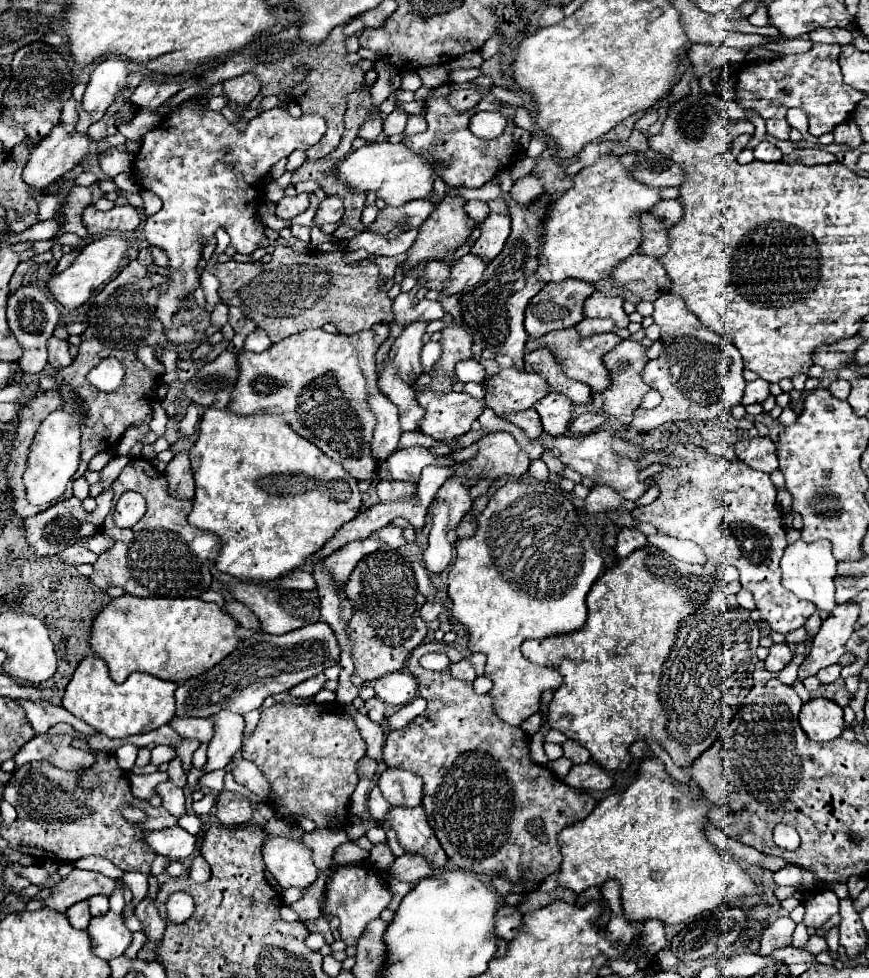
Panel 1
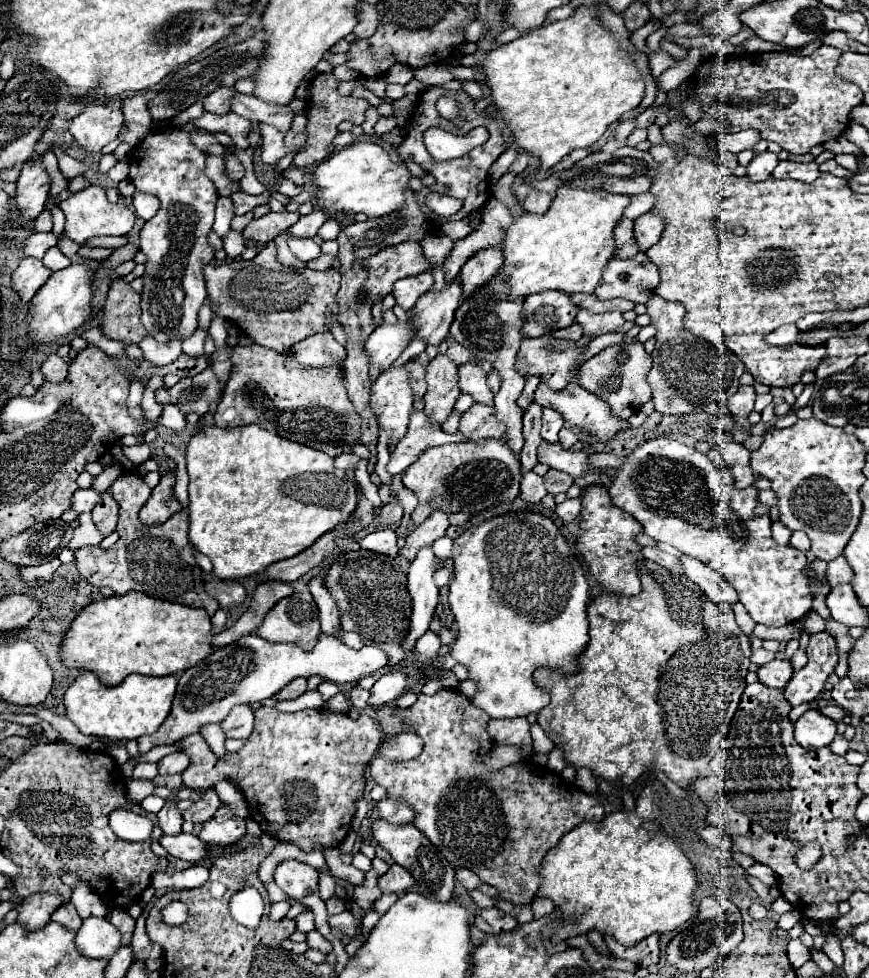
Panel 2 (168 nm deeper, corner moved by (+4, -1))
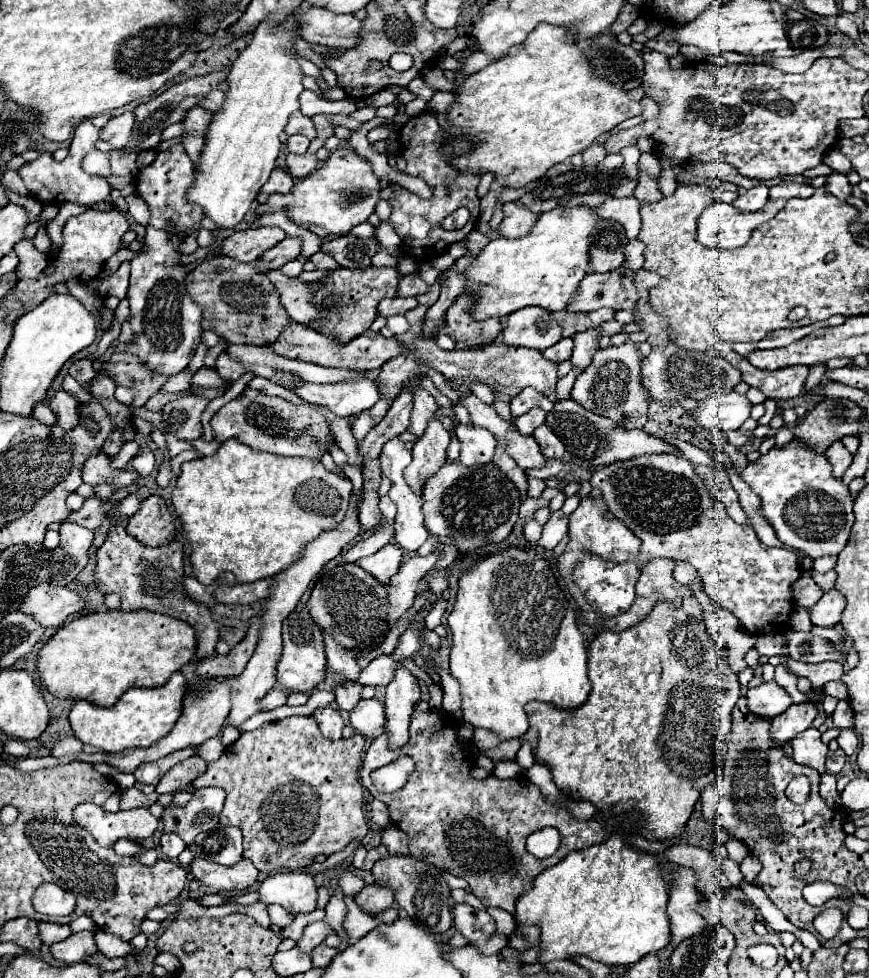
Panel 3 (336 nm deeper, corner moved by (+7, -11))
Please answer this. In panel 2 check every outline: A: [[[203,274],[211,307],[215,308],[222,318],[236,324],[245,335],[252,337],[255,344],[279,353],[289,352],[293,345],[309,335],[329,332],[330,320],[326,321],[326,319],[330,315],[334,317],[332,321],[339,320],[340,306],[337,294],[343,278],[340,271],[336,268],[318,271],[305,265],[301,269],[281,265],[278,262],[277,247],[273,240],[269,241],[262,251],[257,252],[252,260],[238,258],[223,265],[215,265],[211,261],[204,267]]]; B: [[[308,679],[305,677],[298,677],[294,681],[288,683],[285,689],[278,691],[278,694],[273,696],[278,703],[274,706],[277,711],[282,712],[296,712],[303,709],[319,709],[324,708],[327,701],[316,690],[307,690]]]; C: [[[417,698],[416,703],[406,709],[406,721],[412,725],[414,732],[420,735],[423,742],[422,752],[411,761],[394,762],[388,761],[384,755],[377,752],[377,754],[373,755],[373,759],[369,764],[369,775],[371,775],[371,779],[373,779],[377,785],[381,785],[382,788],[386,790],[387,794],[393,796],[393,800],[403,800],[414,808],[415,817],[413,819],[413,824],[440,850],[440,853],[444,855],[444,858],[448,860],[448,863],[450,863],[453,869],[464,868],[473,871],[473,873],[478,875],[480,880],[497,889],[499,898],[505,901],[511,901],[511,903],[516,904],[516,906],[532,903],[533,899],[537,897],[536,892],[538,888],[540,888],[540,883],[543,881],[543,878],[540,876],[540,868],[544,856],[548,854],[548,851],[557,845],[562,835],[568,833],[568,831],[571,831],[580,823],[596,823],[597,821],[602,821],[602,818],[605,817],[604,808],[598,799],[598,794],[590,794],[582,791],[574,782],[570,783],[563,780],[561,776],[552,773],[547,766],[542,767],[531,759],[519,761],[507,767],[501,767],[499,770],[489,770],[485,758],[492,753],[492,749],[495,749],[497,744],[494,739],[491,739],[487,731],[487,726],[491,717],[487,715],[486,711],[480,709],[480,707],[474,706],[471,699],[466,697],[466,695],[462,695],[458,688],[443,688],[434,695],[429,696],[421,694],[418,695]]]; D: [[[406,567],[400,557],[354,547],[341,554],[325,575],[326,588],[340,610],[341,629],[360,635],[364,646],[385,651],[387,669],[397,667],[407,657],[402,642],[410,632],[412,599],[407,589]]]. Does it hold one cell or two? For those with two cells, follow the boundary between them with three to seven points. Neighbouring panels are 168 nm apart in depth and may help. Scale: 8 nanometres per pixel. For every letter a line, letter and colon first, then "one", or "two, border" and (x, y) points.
A: one
B: two, border (307, 690), (296, 698), (283, 698), (278, 701)
C: one
D: one

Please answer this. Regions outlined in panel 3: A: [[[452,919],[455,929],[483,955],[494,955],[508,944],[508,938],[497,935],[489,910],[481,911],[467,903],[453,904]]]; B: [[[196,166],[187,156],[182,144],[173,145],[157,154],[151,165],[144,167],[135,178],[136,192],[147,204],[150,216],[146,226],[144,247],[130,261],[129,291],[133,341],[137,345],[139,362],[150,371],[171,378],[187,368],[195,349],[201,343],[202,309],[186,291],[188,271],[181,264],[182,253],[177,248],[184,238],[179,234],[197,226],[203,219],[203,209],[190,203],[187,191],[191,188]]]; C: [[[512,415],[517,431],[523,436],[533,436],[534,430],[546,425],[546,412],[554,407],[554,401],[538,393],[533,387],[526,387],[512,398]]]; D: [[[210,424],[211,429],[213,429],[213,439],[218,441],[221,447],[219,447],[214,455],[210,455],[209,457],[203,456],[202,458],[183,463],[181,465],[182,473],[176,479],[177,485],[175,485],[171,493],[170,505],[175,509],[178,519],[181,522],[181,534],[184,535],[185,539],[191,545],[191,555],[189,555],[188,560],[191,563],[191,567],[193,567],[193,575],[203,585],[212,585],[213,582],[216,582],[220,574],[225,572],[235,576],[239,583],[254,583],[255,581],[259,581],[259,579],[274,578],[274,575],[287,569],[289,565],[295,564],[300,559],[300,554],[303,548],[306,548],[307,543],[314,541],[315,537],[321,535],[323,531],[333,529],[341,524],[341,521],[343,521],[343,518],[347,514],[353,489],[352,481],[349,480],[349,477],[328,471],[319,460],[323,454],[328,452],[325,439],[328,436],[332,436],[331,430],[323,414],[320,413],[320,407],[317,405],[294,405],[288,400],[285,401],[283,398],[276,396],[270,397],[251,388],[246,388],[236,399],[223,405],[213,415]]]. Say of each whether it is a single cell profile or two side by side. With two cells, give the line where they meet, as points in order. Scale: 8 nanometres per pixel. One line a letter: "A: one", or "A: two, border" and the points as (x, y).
A: one
B: one
C: two, border (546, 411), (540, 407), (535, 407), (514, 418)
D: two, border (222, 444), (228, 438), (234, 438), (255, 450), (282, 456), (309, 456), (318, 459)

